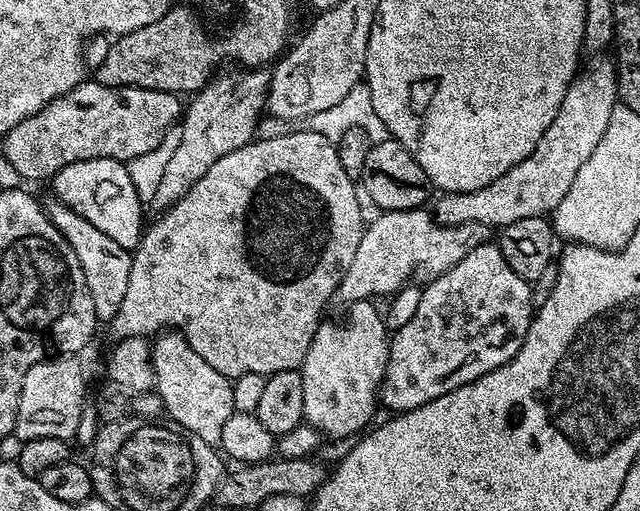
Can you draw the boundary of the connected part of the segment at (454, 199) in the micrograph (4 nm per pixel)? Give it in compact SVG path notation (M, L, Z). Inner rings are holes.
M606 57L591 58L594 60L590 67L583 66L575 75L568 85L568 93L564 93L564 101L560 101L560 113L556 113L552 125L544 129L540 145L536 145L520 165L512 165L504 177L496 177L496 181L484 185L484 189L443 194L442 200L433 204L434 219L443 227L479 223L491 229L501 229L512 221L520 221L520 217L553 213L560 201L564 201L564 193L568 193L572 181L576 181L580 165L584 165L584 161L592 157L596 145L600 145L600 137L604 137L604 129L608 129L608 117L612 117L612 109L620 103L618 68L609 58L602 58Z

